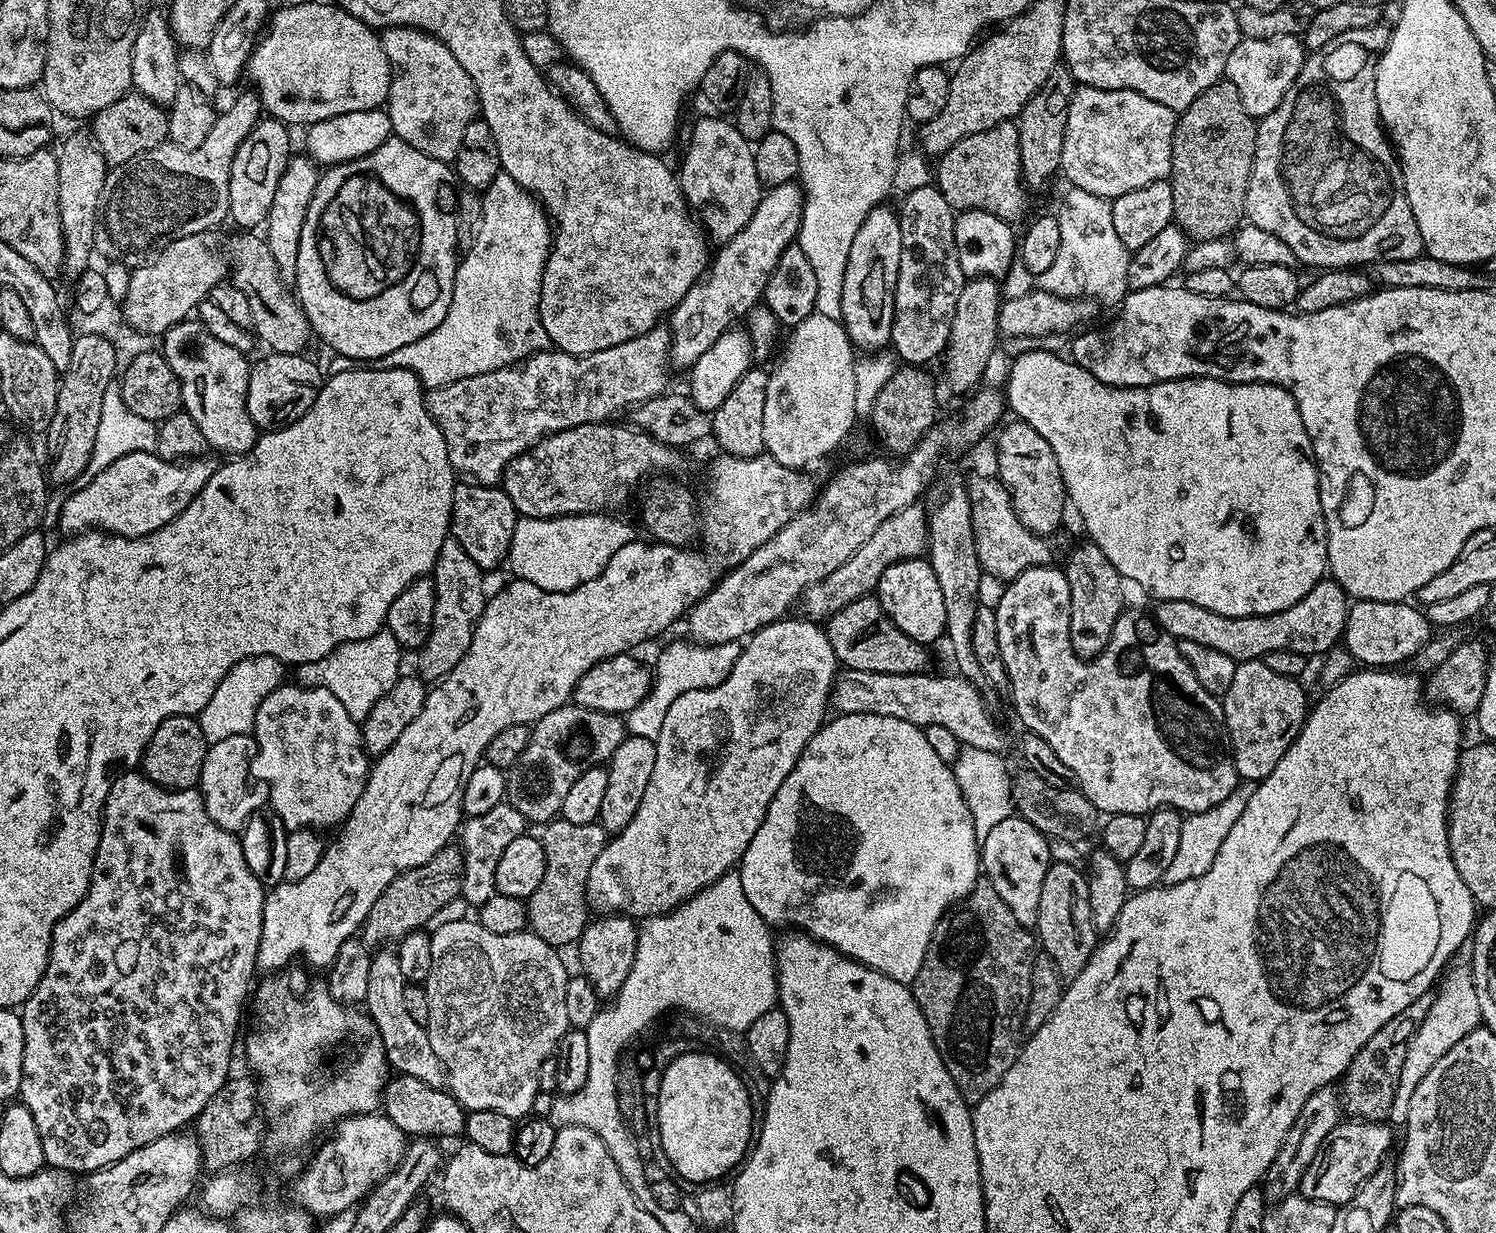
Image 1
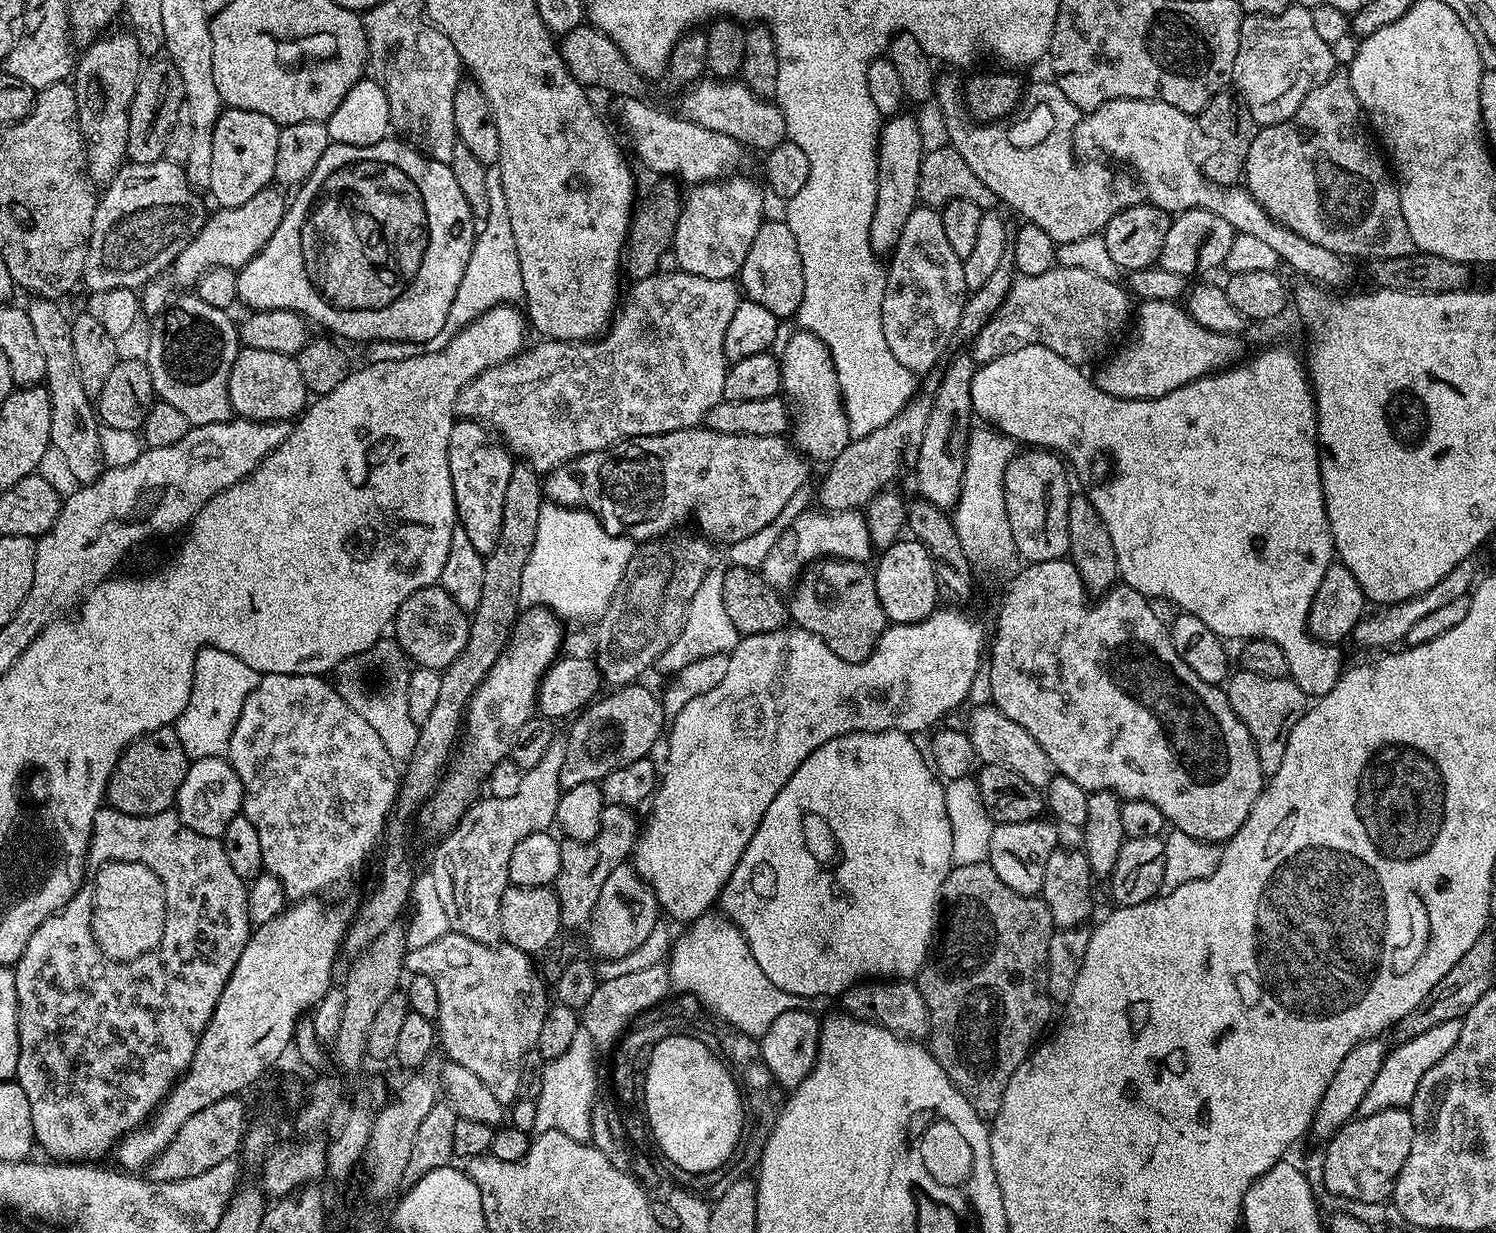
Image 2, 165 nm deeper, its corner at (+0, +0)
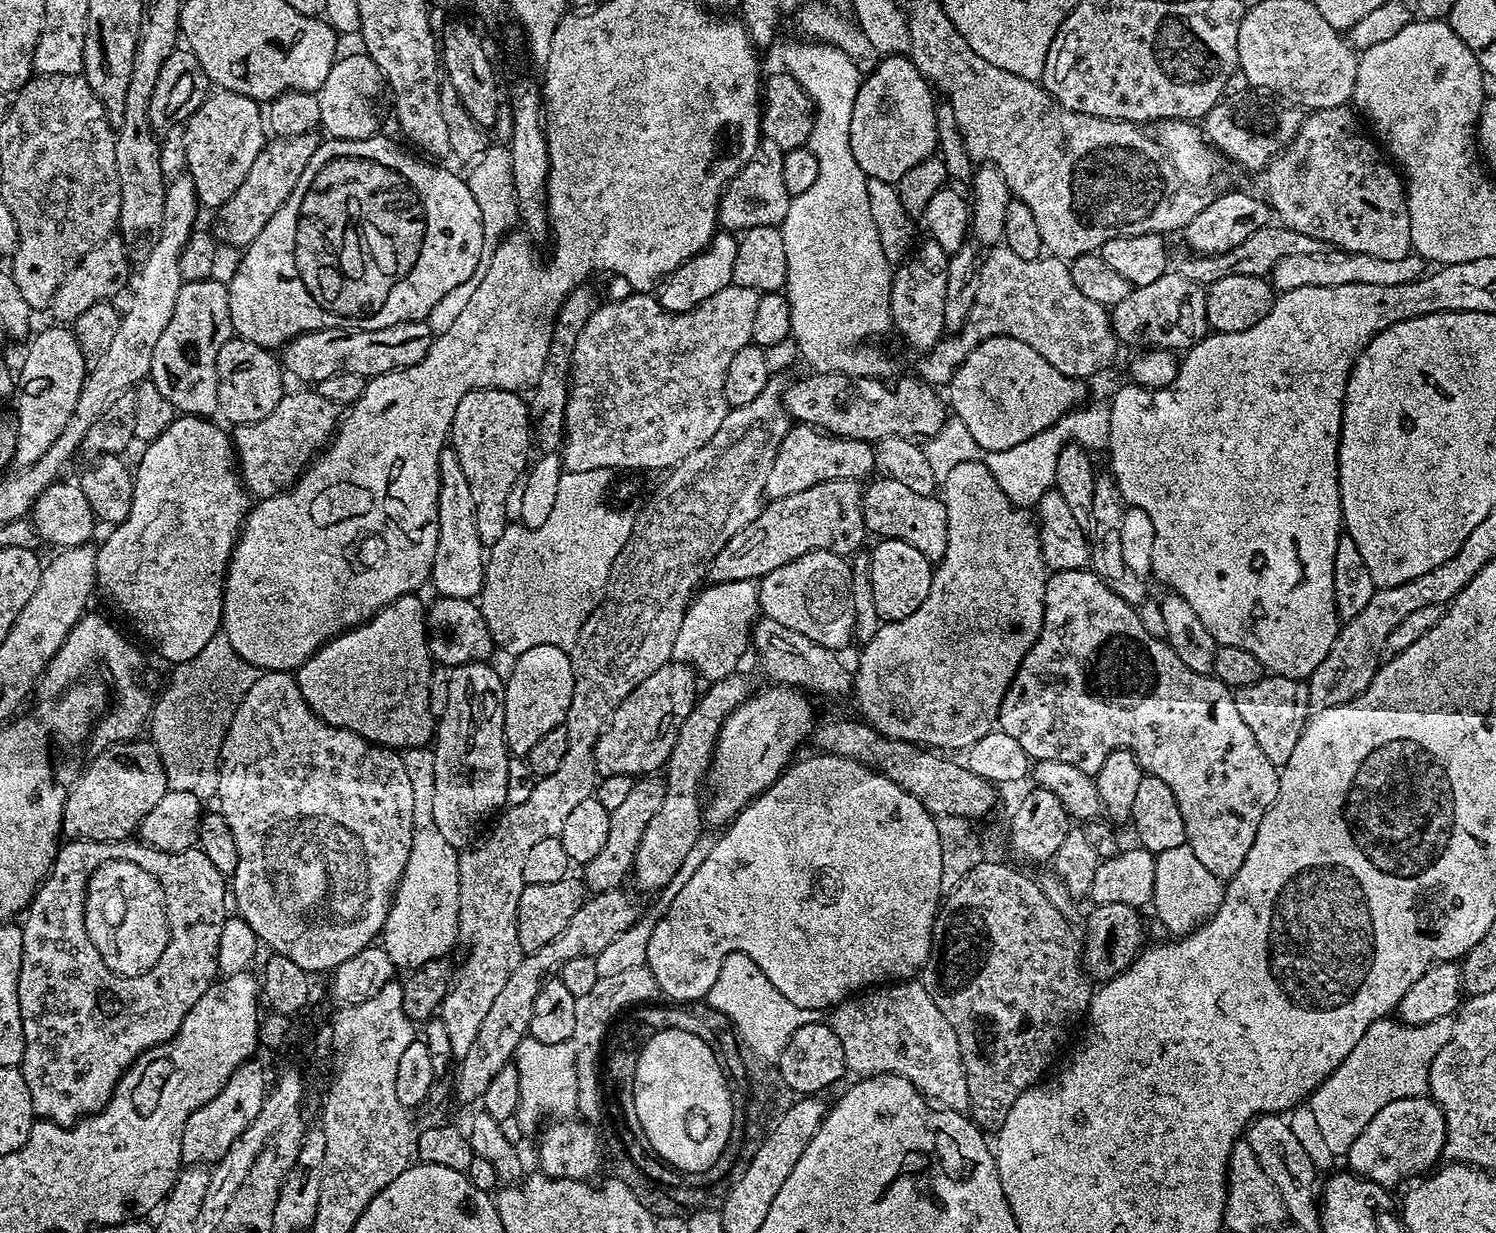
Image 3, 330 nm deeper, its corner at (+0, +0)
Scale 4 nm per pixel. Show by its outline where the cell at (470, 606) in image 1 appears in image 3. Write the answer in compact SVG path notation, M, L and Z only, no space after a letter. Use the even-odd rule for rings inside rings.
M445 446L442 450L442 454L440 455L440 485L438 486L438 550L434 550L434 566L432 567L432 575L430 577L430 584L431 587L436 587L435 590L439 595L445 596L446 598L462 598L463 600L470 600L475 601L477 597L481 595L484 591L484 570L486 567L486 546L483 544L482 541L478 538L478 525L474 522L474 498L470 498L470 482L466 482L466 474L462 474L462 466L458 462L458 454L454 449L452 449L450 446Z

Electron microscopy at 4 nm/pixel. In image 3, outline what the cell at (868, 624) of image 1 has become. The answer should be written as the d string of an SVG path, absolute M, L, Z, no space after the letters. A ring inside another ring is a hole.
M826 550L806 552L759 581L758 608L765 617L798 630L820 646L839 653L855 634L854 598L851 597L851 567L843 555Z

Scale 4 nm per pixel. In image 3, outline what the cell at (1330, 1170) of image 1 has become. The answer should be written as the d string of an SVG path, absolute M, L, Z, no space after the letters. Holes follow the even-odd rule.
M1427 1095L1398 1098L1398 1102L1382 1106L1382 1110L1378 1110L1378 1114L1370 1118L1370 1126L1366 1126L1366 1130L1362 1130L1358 1138L1354 1138L1346 1153L1347 1167L1385 1190L1392 1190L1403 1180L1411 1181L1427 1173L1437 1163L1435 1160L1441 1159L1445 1142L1444 1111L1431 1098Z

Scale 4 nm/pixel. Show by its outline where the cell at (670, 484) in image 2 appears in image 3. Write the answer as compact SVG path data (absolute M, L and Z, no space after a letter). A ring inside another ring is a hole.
M797 423L789 427L786 438L778 446L774 466L766 485L766 496L769 501L786 498L787 495L801 493L810 486L831 480L863 481L863 476L871 477L876 468L872 444L862 440L851 440L849 437L832 436L808 424Z

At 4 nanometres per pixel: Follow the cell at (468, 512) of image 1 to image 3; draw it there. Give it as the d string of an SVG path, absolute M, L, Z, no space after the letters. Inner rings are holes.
M501 388L470 390L454 410L450 447L458 454L462 474L470 482L478 538L485 546L496 544L510 525L508 499L513 499L514 489L530 464L530 408L525 397Z

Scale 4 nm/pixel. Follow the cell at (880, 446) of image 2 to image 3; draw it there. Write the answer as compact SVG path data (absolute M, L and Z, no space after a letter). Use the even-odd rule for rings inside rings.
M831 480L830 482L818 483L810 486L801 493L787 495L786 498L771 500L761 509L759 517L750 522L738 534L722 548L712 559L709 568L709 577L715 582L760 580L770 570L776 570L794 558L801 557L806 552L826 550L830 553L838 553L843 556L856 554L861 546L864 536L868 531L861 510L863 500L863 487L857 480Z

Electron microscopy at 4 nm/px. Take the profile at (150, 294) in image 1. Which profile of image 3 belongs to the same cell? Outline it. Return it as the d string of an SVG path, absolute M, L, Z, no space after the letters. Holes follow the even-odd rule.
M316 132L273 139L258 154L258 158L254 158L254 166L250 166L250 174L246 174L242 186L238 186L235 194L221 208L215 209L214 235L217 241L237 250L243 250L250 242L254 242L254 238L262 234L262 226L266 226L266 222L278 214L282 202L294 194L294 186L298 178L302 178L302 170L306 170L310 158L314 158L314 150L318 150L321 142Z

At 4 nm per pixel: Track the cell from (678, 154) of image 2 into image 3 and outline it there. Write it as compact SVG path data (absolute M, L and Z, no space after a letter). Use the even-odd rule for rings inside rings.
M761 139L750 162L740 170L735 180L729 180L720 198L719 223L725 229L740 234L754 226L779 226L783 224L790 199L786 181L782 178L784 151L778 142Z

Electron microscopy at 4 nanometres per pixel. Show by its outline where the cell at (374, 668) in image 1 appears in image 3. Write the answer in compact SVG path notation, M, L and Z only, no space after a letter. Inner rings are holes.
M431 747L405 748L402 755L406 774L410 778L410 787L414 793L414 826L412 827L412 845L404 872L388 908L388 917L382 933L382 947L397 969L411 970L420 968L426 962L447 957L452 947L457 947L458 933L458 849L446 842L445 836L438 832L433 817L434 799L434 752Z

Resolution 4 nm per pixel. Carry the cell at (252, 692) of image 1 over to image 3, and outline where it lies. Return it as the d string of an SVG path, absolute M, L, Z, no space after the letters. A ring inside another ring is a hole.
M217 634L210 638L210 642L206 643L194 658L184 664L175 665L171 670L172 677L169 678L164 693L155 697L152 706L150 739L158 750L158 758L162 758L162 770L166 770L169 789L194 794L199 796L201 801L208 802L208 799L216 796L218 790L220 751L230 722L234 718L234 710L238 710L246 690L254 686L258 669L236 653L234 646L230 646L230 638Z

